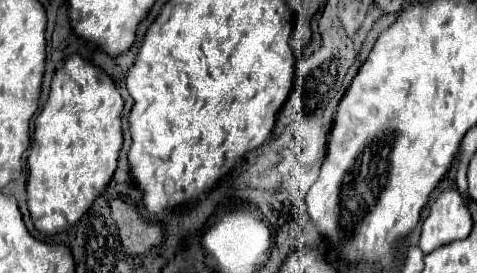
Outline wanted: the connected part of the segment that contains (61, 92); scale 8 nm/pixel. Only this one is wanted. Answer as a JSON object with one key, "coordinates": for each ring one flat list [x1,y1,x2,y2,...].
{"coordinates":[[81,54,69,56,65,64,53,74,49,98,43,110,39,112,39,116,35,118,33,144,27,156,29,212,37,230,47,234,57,234,61,230,67,230,83,216,83,212,91,206,91,202,99,196,99,192,109,184,117,168,117,156,123,146,121,110,123,110,123,98,115,82,99,66,87,62]]}

